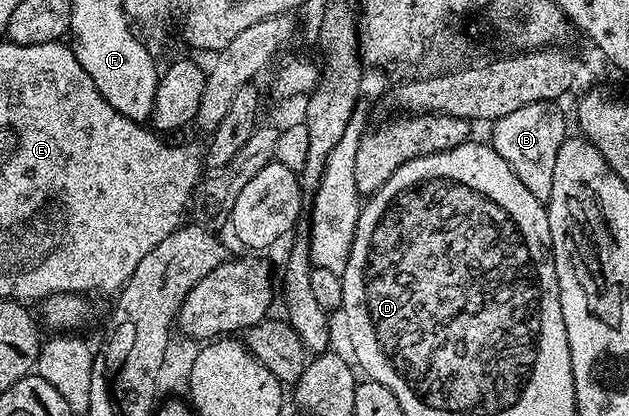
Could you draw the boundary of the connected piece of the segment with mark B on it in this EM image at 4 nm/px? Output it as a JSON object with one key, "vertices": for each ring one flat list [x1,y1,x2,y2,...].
{"vertices":[[548,102,531,104,522,106,522,110,514,110,514,114,506,114,506,118,498,118,491,128,492,149,507,162,527,189,541,193,544,188,542,176,551,177,558,146,566,138,563,114]]}

